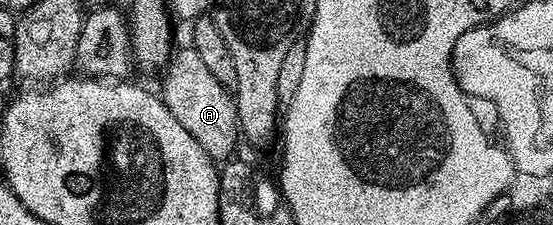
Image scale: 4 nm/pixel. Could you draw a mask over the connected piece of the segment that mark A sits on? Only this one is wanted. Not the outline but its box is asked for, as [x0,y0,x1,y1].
[160,45,240,161]

